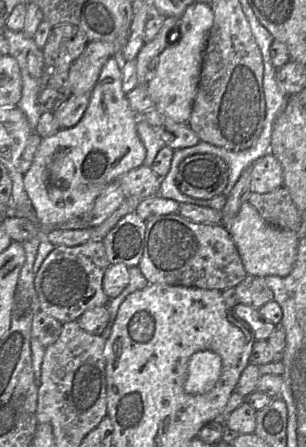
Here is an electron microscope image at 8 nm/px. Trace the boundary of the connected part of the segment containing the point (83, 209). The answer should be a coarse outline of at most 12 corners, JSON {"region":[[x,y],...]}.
{"region":[[105,62],[81,120],[42,138],[24,188],[41,227],[92,209],[144,163]]}

